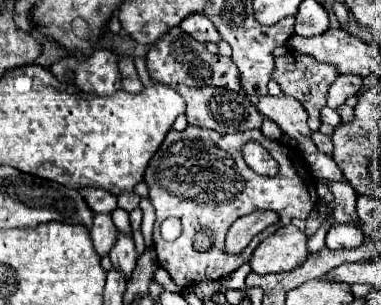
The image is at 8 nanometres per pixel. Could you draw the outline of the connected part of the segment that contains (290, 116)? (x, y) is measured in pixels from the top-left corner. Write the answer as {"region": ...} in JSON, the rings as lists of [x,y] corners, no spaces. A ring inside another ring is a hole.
{"region":[[[249,97],[251,103],[263,113],[267,119],[275,121],[283,133],[287,133],[291,139],[299,143],[299,151],[307,157],[317,151],[317,147],[311,141],[311,129],[307,125],[307,111],[299,105],[293,97]]]}

